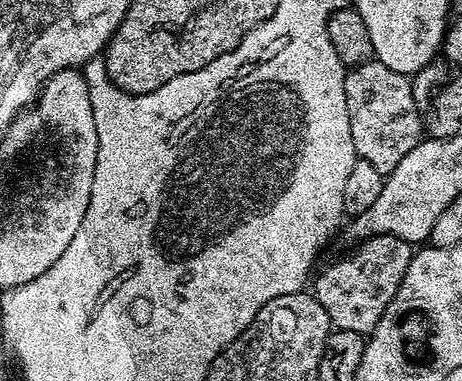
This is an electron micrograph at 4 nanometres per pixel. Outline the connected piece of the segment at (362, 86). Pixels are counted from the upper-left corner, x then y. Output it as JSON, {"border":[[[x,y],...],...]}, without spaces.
{"border":[[[377,60],[363,62],[346,71],[344,80],[344,96],[348,104],[348,124],[352,124],[352,144],[359,159],[376,168],[383,176],[390,174],[416,144],[423,141],[422,117],[416,108],[416,100],[412,96],[412,81],[407,75],[400,72],[392,72],[384,63]]]}

